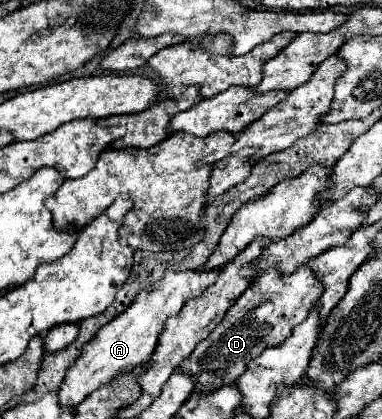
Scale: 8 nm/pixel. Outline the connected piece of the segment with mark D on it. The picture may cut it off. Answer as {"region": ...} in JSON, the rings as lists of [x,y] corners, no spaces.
{"region":[[[304,263],[292,275],[276,275],[276,271],[264,271],[258,275],[238,301],[228,309],[224,321],[196,345],[194,353],[180,365],[184,373],[194,375],[196,391],[214,391],[226,383],[234,383],[264,349],[282,343],[292,329],[302,323],[310,309],[322,297],[320,279]]]}

